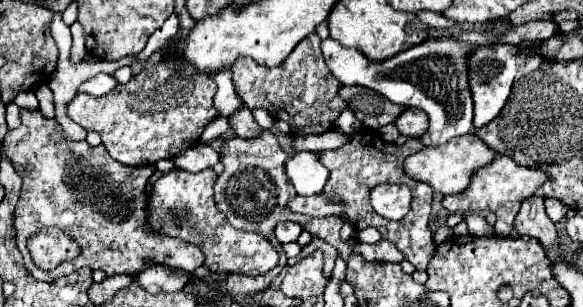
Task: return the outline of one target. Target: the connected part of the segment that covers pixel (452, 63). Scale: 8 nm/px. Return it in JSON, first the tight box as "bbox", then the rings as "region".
{"bbox":[323,18,513,146],"region":[[[497,18],[485,24],[483,30],[461,30],[461,32],[441,32],[427,42],[413,46],[411,50],[405,50],[403,54],[397,54],[395,58],[389,58],[387,62],[367,62],[363,54],[357,50],[345,48],[333,38],[323,40],[323,56],[329,66],[329,70],[335,74],[335,78],[343,84],[359,84],[365,88],[371,88],[391,100],[393,104],[407,104],[409,108],[423,110],[431,126],[421,142],[425,146],[439,146],[455,136],[463,136],[473,132],[473,98],[469,88],[469,54],[477,50],[479,46],[495,46],[499,44],[499,38],[513,28],[509,18]]]}

